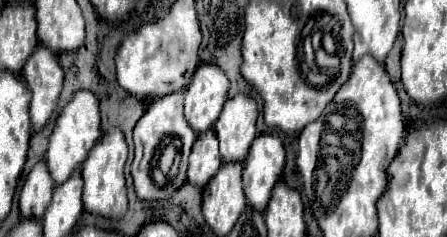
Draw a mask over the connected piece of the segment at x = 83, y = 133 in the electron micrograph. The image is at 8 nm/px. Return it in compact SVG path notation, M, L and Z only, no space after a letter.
M77 90L71 98L71 102L61 110L59 118L55 120L51 138L49 138L49 148L45 154L51 178L61 184L69 178L69 174L81 166L93 148L93 144L101 136L101 120L99 120L99 98L89 92L89 90Z

